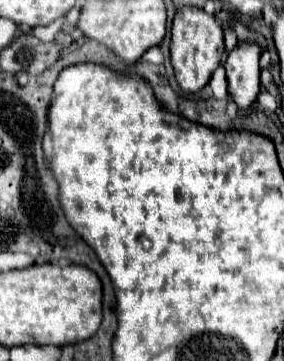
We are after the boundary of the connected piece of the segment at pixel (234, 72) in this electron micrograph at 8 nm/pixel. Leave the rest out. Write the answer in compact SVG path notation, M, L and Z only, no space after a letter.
M254 41L238 43L224 65L228 79L228 95L238 109L248 109L260 93L260 47Z

